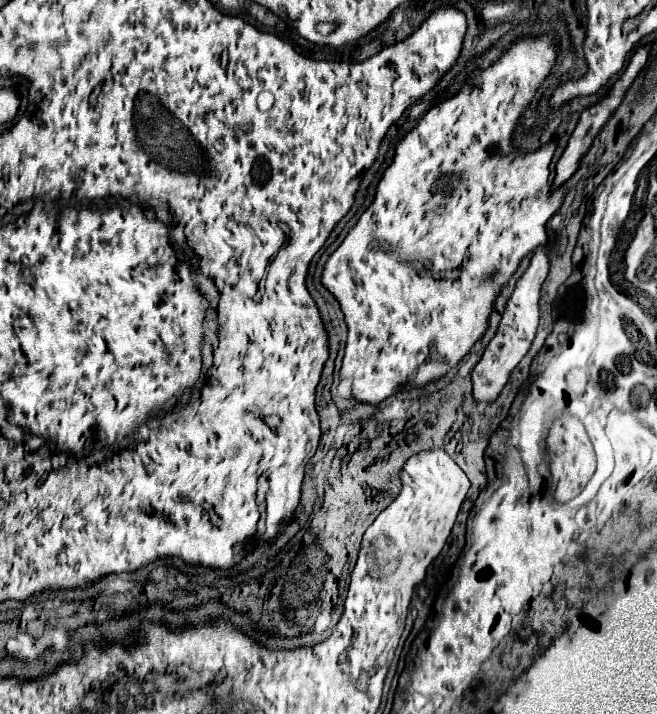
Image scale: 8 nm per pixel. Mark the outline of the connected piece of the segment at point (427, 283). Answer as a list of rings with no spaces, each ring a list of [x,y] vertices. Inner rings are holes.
[[[522,36],[522,38],[518,38],[512,44],[512,48],[506,54],[502,54],[502,58],[498,62],[494,62],[490,68],[480,72],[470,82],[470,88],[466,84],[464,90],[458,96],[438,104],[436,108],[432,108],[418,122],[418,126],[396,144],[394,162],[388,166],[382,180],[378,182],[374,202],[360,216],[360,220],[350,230],[346,240],[338,246],[338,250],[328,258],[324,274],[322,274],[322,284],[336,296],[336,300],[338,300],[338,304],[340,304],[344,316],[346,316],[346,324],[348,324],[348,342],[346,342],[346,352],[344,352],[340,376],[348,378],[352,382],[352,396],[356,400],[378,404],[384,398],[398,392],[400,386],[424,386],[430,380],[444,376],[452,366],[456,366],[468,354],[468,350],[484,334],[488,316],[490,316],[492,306],[494,306],[494,298],[498,296],[500,288],[510,280],[510,276],[516,272],[520,260],[524,256],[532,254],[538,246],[544,246],[548,242],[546,222],[550,220],[552,214],[558,212],[562,198],[564,198],[564,190],[558,188],[556,192],[550,192],[550,182],[548,182],[548,164],[552,160],[556,144],[550,142],[548,146],[542,146],[536,152],[516,154],[512,150],[510,138],[512,138],[512,132],[516,128],[516,122],[518,122],[522,110],[528,106],[528,102],[534,96],[538,84],[548,76],[548,72],[554,64],[554,58],[556,58],[554,42],[556,42],[556,36],[542,36],[542,38]]]

